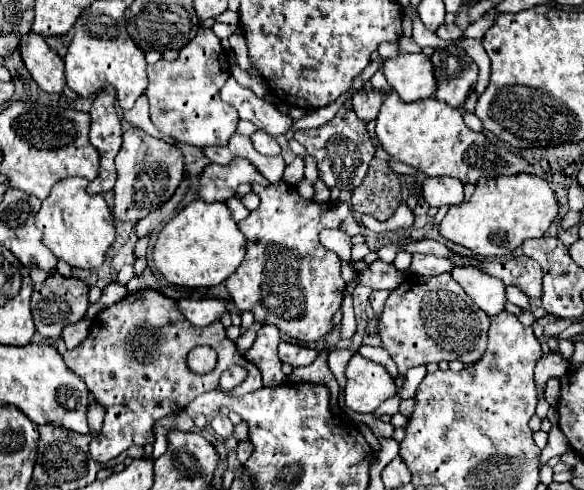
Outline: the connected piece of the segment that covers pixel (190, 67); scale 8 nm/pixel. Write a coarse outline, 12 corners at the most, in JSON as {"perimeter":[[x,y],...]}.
{"perimeter":[[211,28],[147,66],[149,114],[169,138],[227,144],[229,62]]}

